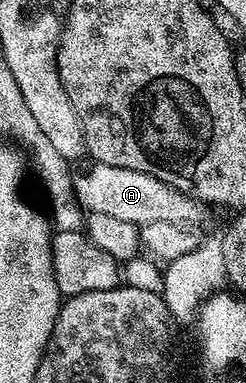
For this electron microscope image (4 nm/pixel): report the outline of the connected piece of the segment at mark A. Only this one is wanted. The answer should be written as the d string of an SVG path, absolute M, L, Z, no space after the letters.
M93 162L92 167L72 175L74 197L87 214L103 213L117 220L128 221L138 228L150 225L150 221L205 222L209 208L196 199L150 177L150 173L138 173L138 169L122 169L118 165Z

